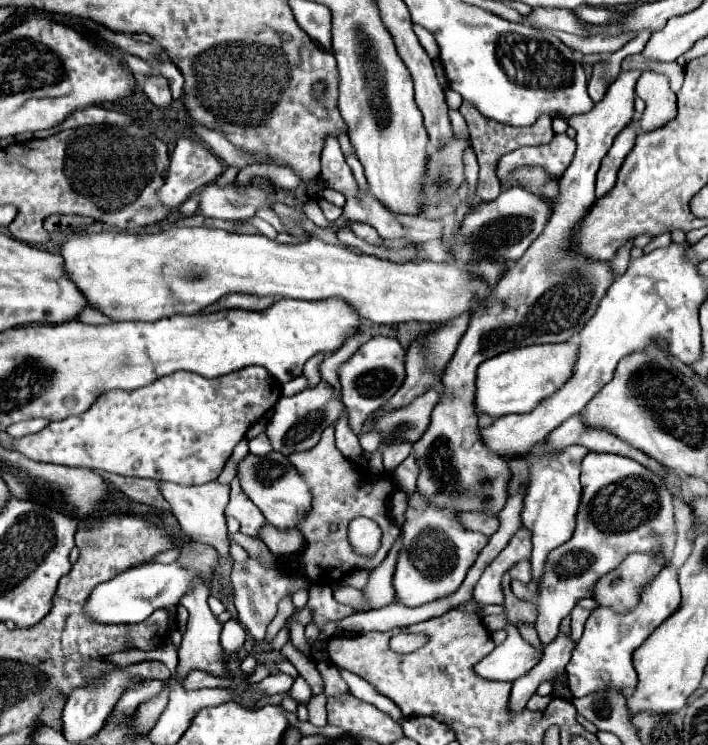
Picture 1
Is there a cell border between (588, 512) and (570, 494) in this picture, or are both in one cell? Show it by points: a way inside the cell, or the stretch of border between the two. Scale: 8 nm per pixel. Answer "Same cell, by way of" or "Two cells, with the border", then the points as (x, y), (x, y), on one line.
Two cells, with the border (541, 576), (543, 575), (549, 552), (570, 540), (575, 531), (577, 510), (579, 509), (582, 496), (580, 469), (582, 461), (590, 452)

